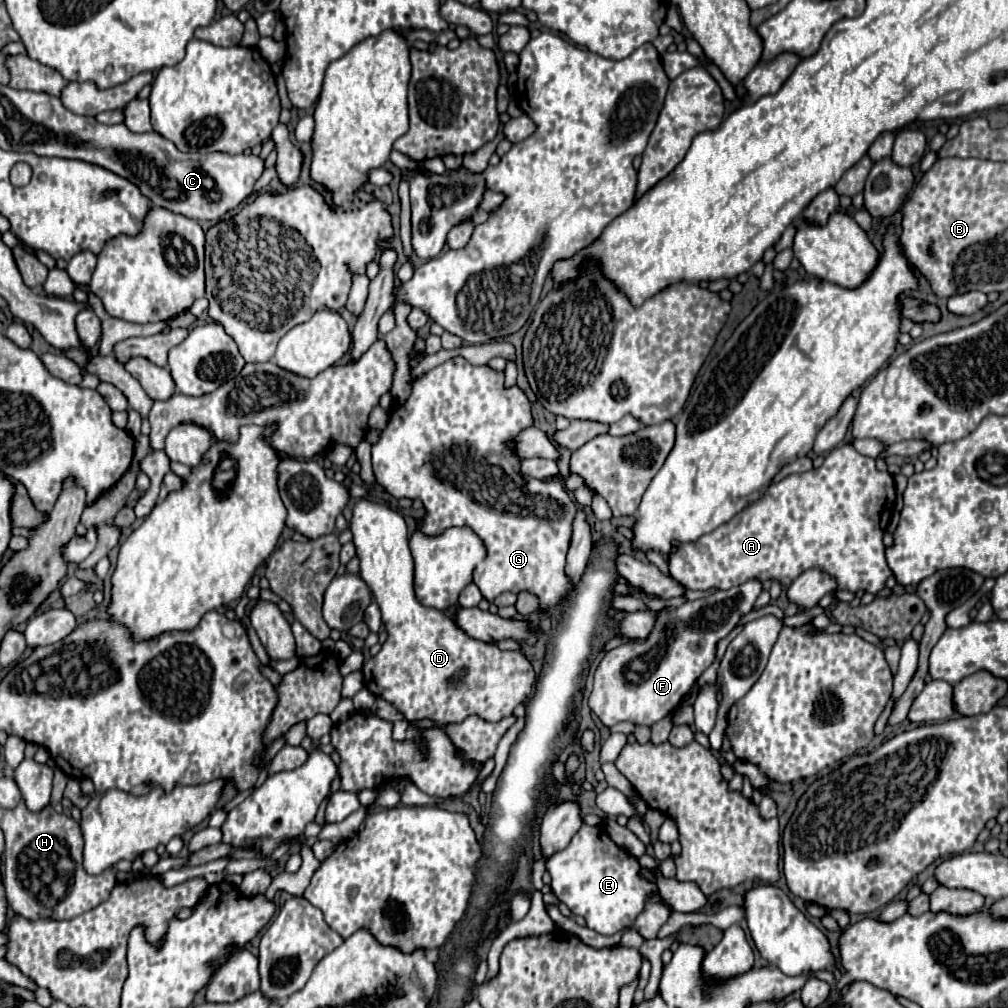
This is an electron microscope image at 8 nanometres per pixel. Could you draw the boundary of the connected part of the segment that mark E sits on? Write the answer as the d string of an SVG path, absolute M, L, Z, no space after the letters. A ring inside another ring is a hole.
M601 825L581 829L569 841L569 847L553 853L547 859L551 875L551 889L573 915L583 915L587 927L601 935L615 935L623 927L631 927L635 917L643 911L643 903L655 885L639 877L639 863L633 855L617 847Z

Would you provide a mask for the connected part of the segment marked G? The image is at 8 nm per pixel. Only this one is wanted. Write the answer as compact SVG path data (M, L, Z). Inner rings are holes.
M453 357L415 379L409 399L405 403L393 401L389 425L373 445L373 475L395 499L407 497L423 503L425 517L419 531L427 537L437 537L451 527L473 529L487 549L485 561L473 569L473 583L487 601L493 601L505 591L529 591L539 599L541 613L547 613L561 603L569 587L565 565L577 503L561 481L539 481L521 473L515 439L517 433L533 427L531 403L517 385L505 387L503 383L503 371L489 369L489 365L475 367L463 357Z

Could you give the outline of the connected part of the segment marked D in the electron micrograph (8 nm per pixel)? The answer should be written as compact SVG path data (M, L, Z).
M361 499L353 507L351 515L351 533L353 543L357 547L357 557L361 559L361 579L369 585L373 599L381 607L383 625L389 633L389 639L383 643L381 651L371 657L363 665L365 687L383 697L385 701L393 703L407 719L423 719L429 717L437 723L459 723L467 715L477 713L485 721L499 721L513 713L519 703L525 703L529 697L529 677L535 677L535 671L527 657L519 651L501 651L497 645L489 645L485 641L477 641L467 637L461 629L455 627L451 617L445 613L425 607L413 591L413 557L409 551L409 535L403 517L369 499Z

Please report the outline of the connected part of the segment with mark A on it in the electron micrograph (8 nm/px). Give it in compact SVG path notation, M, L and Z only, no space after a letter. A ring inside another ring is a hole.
M853 445L835 447L827 453L819 469L795 473L779 483L773 483L765 495L737 513L731 521L703 535L693 543L673 541L675 551L669 555L669 573L687 589L729 589L747 579L777 579L781 585L791 585L797 575L811 567L819 567L837 579L839 589L877 593L885 587L891 575L885 561L883 531L889 523L895 505L895 483L887 471L875 467L875 459L865 457Z

